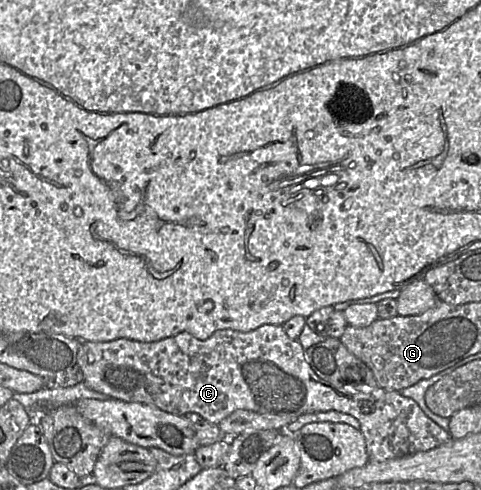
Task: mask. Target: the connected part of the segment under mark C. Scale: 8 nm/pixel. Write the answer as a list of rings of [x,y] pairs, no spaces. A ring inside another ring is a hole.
[[[265,324],[248,332],[241,332],[231,329],[224,329],[215,332],[208,339],[200,340],[187,332],[182,332],[177,335],[155,341],[155,342],[140,342],[127,338],[119,338],[107,342],[82,341],[78,354],[77,363],[83,374],[83,383],[90,389],[106,395],[108,398],[121,400],[125,402],[137,402],[143,404],[154,405],[159,409],[179,416],[186,414],[198,414],[203,420],[218,425],[223,419],[229,416],[232,412],[244,409],[253,411],[262,415],[273,415],[279,417],[298,417],[315,412],[338,411],[355,417],[360,423],[360,431],[364,435],[369,461],[382,462],[389,459],[401,458],[407,455],[412,455],[418,452],[424,452],[439,447],[452,438],[447,430],[440,427],[432,419],[430,419],[420,406],[411,398],[403,396],[400,391],[388,391],[380,387],[370,387],[364,384],[363,381],[343,380],[327,382],[315,374],[310,364],[305,358],[305,350],[299,341],[291,339],[285,333],[281,325]]]

